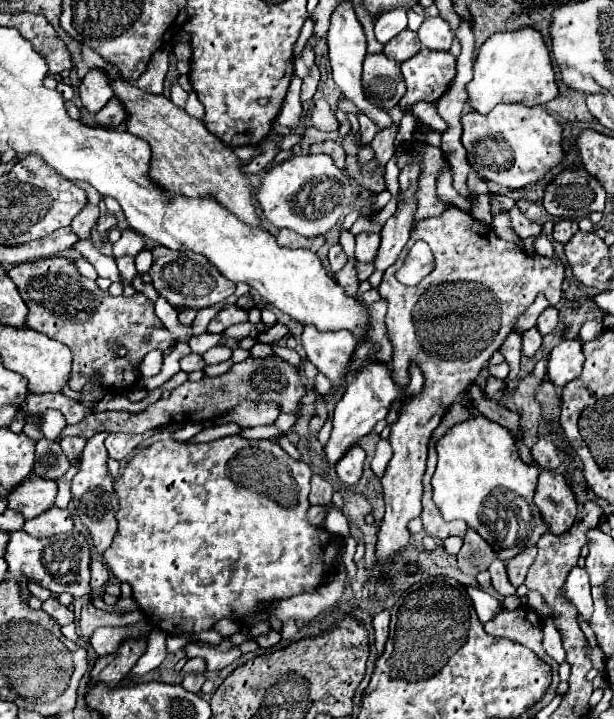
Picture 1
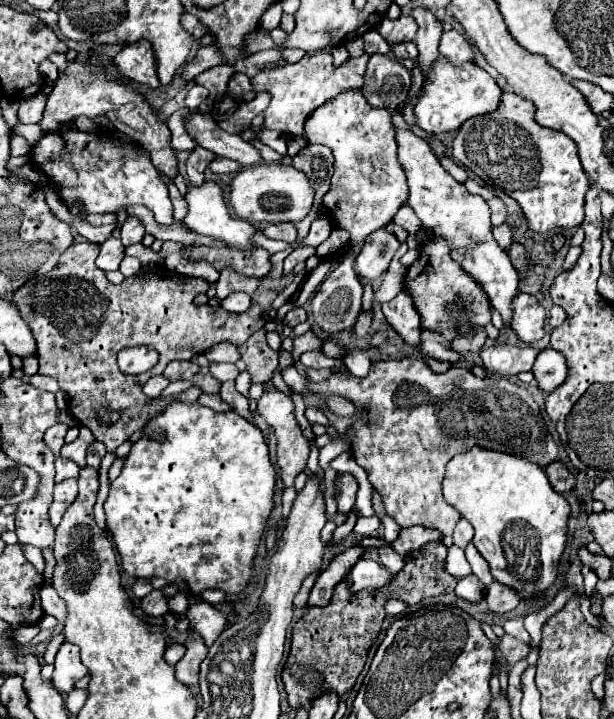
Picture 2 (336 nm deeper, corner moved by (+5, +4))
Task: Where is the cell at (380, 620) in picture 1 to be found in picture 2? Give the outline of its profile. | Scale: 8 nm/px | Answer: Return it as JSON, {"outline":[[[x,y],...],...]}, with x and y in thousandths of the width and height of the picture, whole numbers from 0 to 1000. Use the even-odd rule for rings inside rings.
{"outline":[[[619,761],[619,764],[616,764],[616,772],[619,772],[622,786],[625,786],[625,789],[632,789],[638,797],[648,797],[648,794],[658,789],[658,777],[655,777],[642,764]]]}

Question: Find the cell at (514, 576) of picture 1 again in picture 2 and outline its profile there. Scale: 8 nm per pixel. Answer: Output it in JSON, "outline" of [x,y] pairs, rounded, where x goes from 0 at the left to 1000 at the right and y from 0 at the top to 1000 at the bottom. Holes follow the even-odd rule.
{"outline":[[[801,808],[792,816],[788,833],[801,853],[827,853],[827,850],[840,847],[847,839],[847,830],[840,825],[834,825],[834,819],[827,819],[824,814],[814,814],[811,808]]]}

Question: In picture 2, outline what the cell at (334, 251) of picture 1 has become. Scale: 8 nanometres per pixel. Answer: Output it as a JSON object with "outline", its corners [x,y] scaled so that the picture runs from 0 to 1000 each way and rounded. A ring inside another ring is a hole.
{"outline":[[[547,318],[547,321],[537,324],[537,330],[534,330],[524,341],[518,341],[515,357],[534,357],[534,355],[544,355],[544,352],[557,349],[557,344],[560,344],[564,338],[567,338],[567,324]]]}

